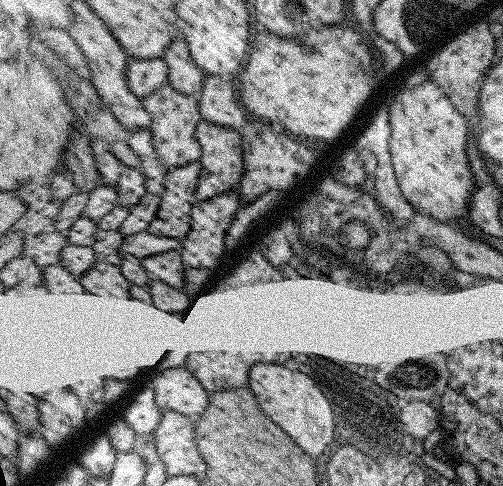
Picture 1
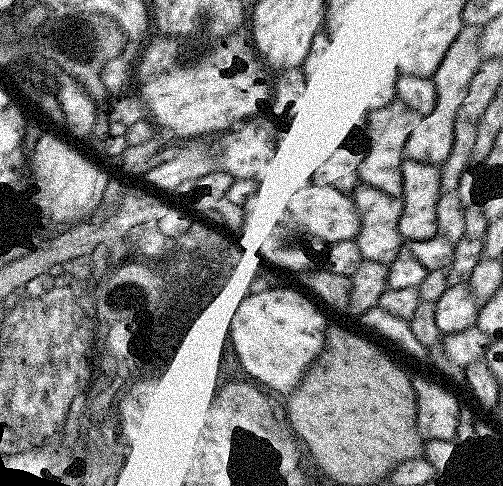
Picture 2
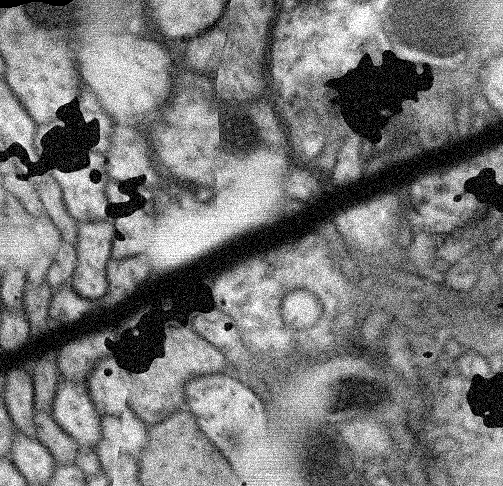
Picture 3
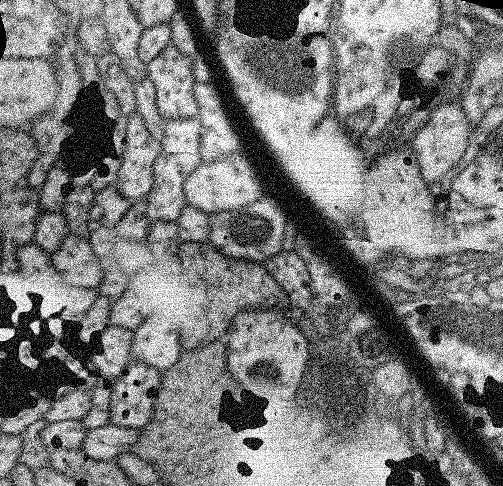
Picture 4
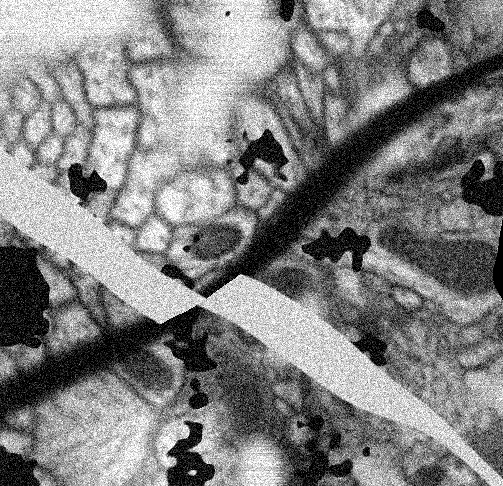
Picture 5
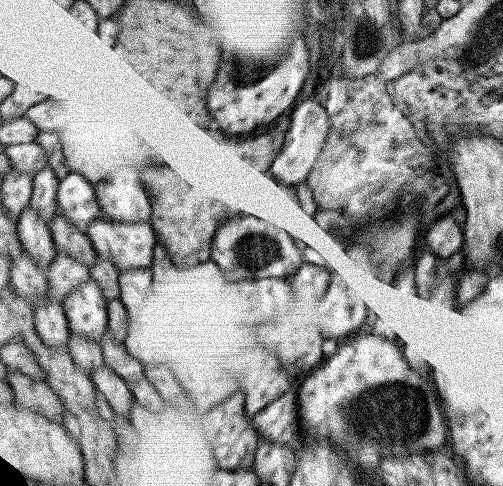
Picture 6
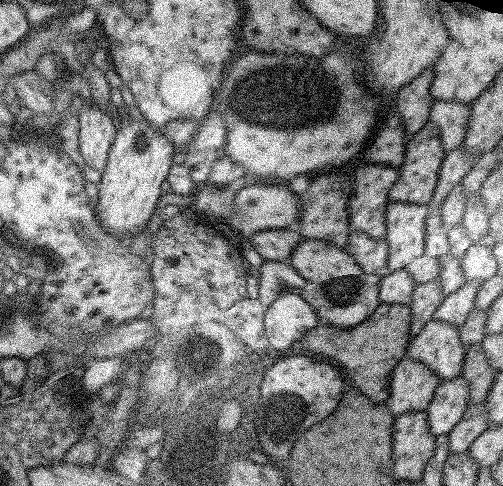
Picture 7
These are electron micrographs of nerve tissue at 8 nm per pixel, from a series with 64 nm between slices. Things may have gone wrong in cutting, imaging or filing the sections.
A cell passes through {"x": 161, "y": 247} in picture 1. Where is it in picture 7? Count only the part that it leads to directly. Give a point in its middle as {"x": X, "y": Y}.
{"x": 478, "y": 262}

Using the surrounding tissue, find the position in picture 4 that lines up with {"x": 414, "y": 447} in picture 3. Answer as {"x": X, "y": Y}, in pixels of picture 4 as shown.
{"x": 422, "y": 403}

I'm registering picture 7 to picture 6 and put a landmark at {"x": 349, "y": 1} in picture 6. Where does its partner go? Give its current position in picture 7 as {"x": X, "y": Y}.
{"x": 191, "y": 409}

